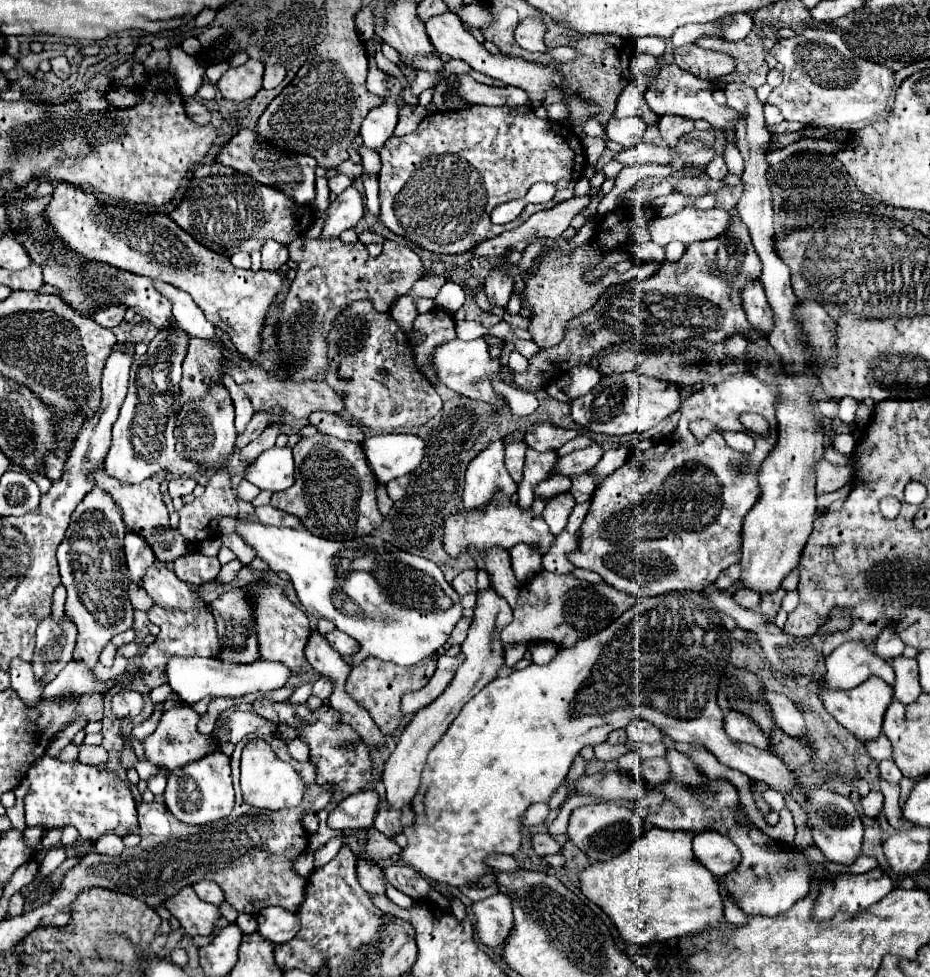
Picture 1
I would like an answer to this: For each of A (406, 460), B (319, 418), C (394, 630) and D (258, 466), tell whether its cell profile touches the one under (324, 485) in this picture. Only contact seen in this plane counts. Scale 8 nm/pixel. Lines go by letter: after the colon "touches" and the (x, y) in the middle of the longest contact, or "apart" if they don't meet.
A: touches (368, 463)
B: touches (339, 437)
C: touches (331, 539)
D: touches (294, 475)

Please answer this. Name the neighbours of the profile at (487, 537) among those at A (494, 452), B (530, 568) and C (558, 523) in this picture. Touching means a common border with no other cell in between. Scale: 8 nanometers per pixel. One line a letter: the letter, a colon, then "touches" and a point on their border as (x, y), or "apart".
A: touches (489, 503)
B: touches (528, 545)
C: touches (548, 527)

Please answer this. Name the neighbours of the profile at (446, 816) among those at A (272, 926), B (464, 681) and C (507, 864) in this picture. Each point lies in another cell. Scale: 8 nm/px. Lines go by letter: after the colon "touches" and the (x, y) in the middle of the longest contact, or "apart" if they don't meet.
A: apart
B: touches (444, 733)
C: touches (505, 854)

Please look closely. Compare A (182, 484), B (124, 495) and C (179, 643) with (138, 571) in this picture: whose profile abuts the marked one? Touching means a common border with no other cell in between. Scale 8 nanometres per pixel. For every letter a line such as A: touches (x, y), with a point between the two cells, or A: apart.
A: apart
B: touches (146, 543)
C: apart

